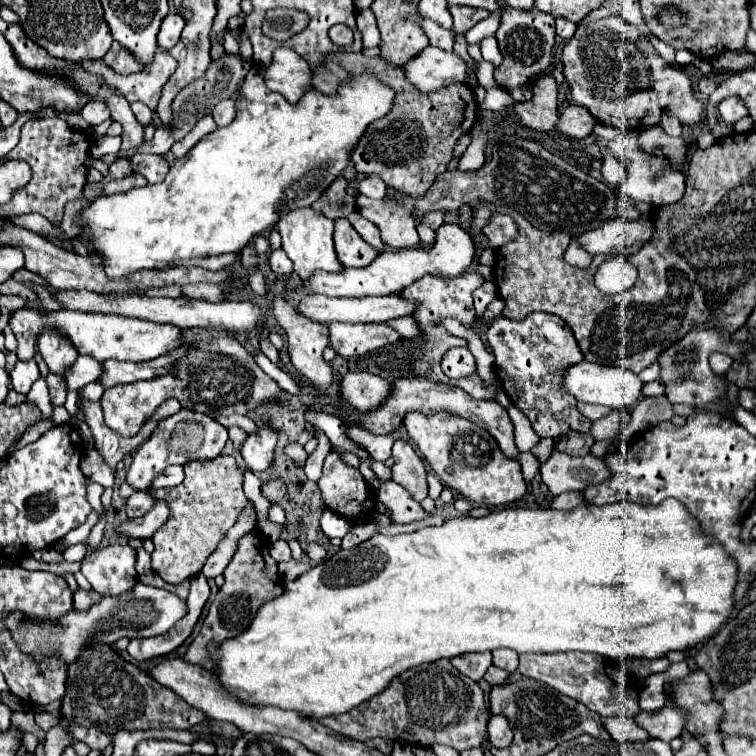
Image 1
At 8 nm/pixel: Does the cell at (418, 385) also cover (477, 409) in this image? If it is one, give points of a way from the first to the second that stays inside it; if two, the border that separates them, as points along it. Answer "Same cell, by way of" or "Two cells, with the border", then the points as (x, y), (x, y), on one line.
Same cell, by way of (434, 388)

